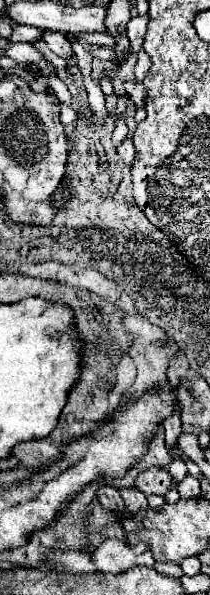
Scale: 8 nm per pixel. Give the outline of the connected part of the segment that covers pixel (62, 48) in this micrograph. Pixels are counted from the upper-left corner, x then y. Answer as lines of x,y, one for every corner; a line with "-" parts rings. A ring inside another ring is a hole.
42,33
42,37
40,37
42,41
46,41
46,45
50,47
50,51
54,51
56,55
60,55
60,57
64,57
66,61
68,61
68,65
74,65
74,53
72,53
72,45
70,45
70,41
62,35
62,33

